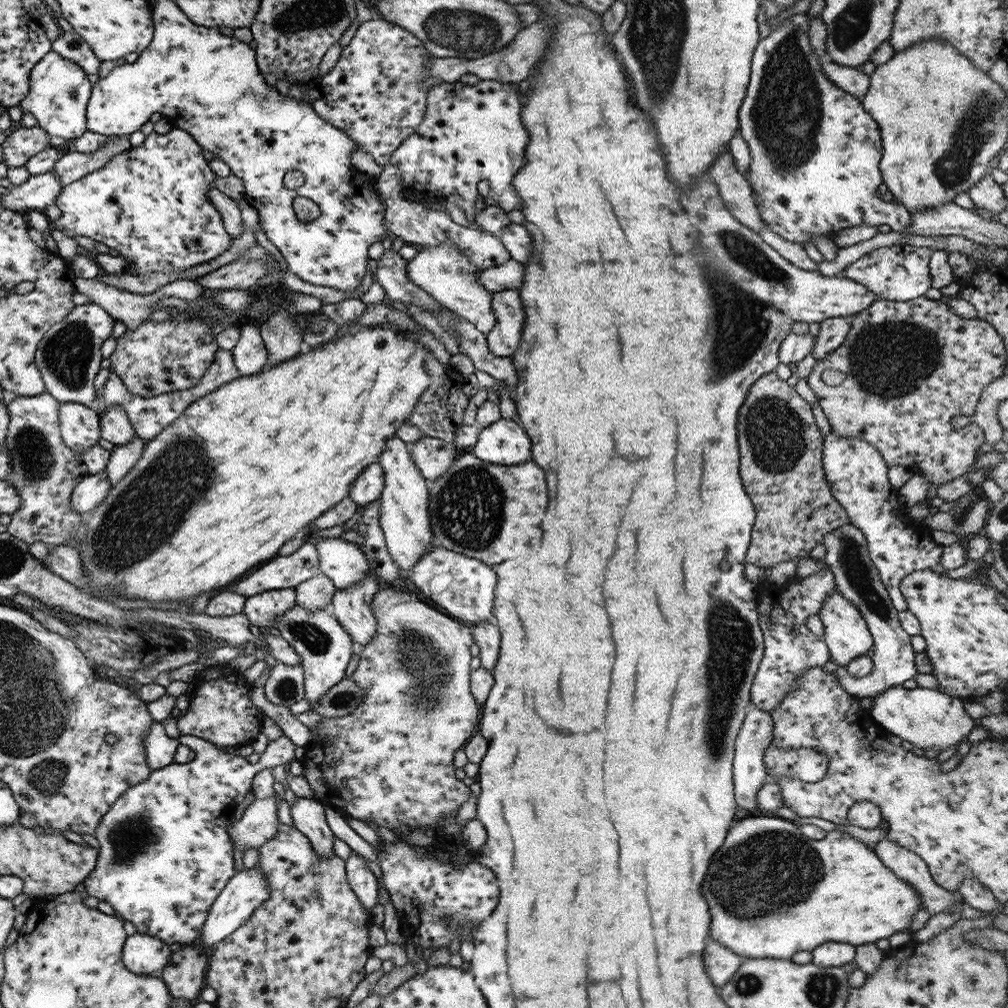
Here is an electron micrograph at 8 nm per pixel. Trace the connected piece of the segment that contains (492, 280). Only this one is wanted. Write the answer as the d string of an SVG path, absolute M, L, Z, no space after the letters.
M507 260L499 266L477 272L478 284L490 294L503 290L518 290L523 278L523 264L515 260Z

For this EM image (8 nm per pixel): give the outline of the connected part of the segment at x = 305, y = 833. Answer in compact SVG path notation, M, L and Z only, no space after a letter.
M295 797L290 808L291 824L309 842L319 858L329 858L333 853L334 835L325 823L323 805L313 798Z

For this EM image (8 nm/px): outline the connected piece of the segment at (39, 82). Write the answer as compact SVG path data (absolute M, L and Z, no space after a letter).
M49 51L41 57L29 73L29 90L18 102L21 112L29 112L37 124L50 136L60 136L69 141L83 134L85 130L85 107L91 92L87 74L71 60Z

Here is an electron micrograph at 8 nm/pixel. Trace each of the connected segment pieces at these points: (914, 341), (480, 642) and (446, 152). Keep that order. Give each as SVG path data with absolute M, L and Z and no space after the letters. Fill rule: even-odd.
M924 296L909 300L908 302L896 302L891 300L875 300L873 303L869 304L865 310L861 310L861 312L858 312L857 314L854 314L852 317L852 320L850 321L849 330L847 331L847 334L845 335L845 338L843 339L843 342L835 349L833 352L829 352L828 356L825 356L823 360L819 360L816 362L815 366L813 366L813 370L808 374L806 377L806 382L811 388L811 390L814 392L817 402L819 404L819 408L823 411L823 414L827 417L827 420L829 422L830 426L830 432L833 434L833 436L839 436L839 438L859 438L859 440L865 440L867 444L871 444L873 448L877 448L877 452L881 454L881 458L883 458L883 462L887 464L887 466L903 466L907 467L909 471L916 472L919 474L923 474L931 484L935 485L936 487L941 486L941 484L945 484L945 482L949 482L949 480L953 480L953 478L959 478L959 476L963 476L966 472L969 472L969 467L973 462L975 463L976 457L979 456L979 446L985 442L983 432L975 422L969 422L967 425L963 426L962 429L954 429L953 425L951 425L951 418L953 416L959 416L959 414L963 414L963 416L970 417L973 415L973 411L975 411L975 405L977 404L977 401L979 400L979 395L981 394L981 391L983 391L983 388L985 388L985 385L989 384L990 380L993 380L997 377L1000 377L1003 375L1004 371L1004 365L1006 364L1006 354L1004 349L1004 344L1002 342L1001 336L995 332L995 329L990 325L987 324L984 320L979 320L977 318L975 319L963 319L951 309L949 309L949 305L947 303L940 302L939 300L927 300ZM825 370L831 370L831 371L837 371L837 372L843 372L845 374L845 378L839 382L839 384L835 384L835 386L828 386L821 380L821 374L825 372Z
M477 622L477 624L467 625L472 640L478 646L478 658L480 667L483 670L492 670L497 658L499 646L499 631L496 625L492 622Z
M481 80L477 85L442 82L431 86L427 92L423 120L389 158L388 164L399 169L399 177L403 184L402 192L411 191L421 200L433 197L435 202L448 206L456 205L463 210L465 219L471 223L479 204L477 182L487 180L489 191L485 204L499 207L504 211L521 211L522 198L511 187L513 176L525 164L525 146L529 142L529 135L521 123L521 101L515 85L497 82L497 80Z

